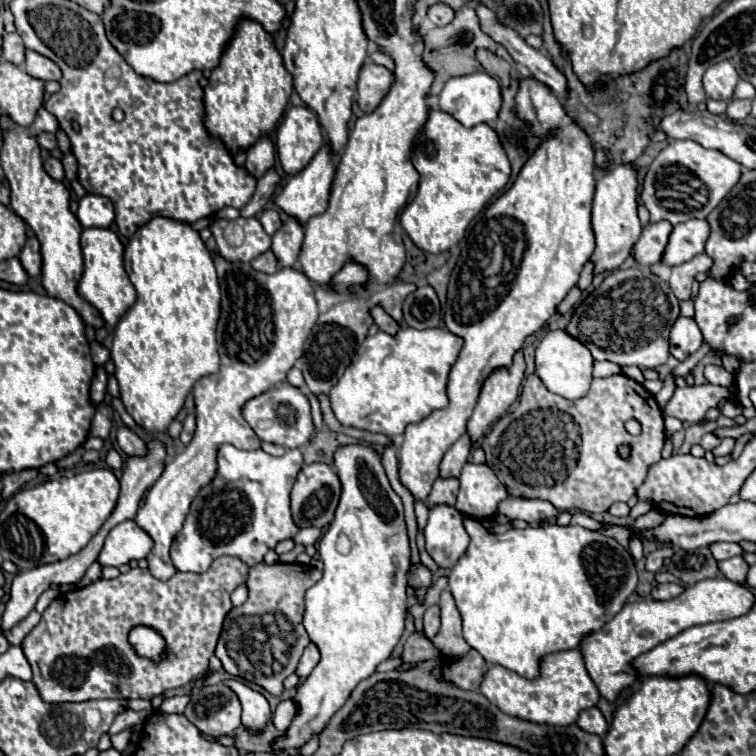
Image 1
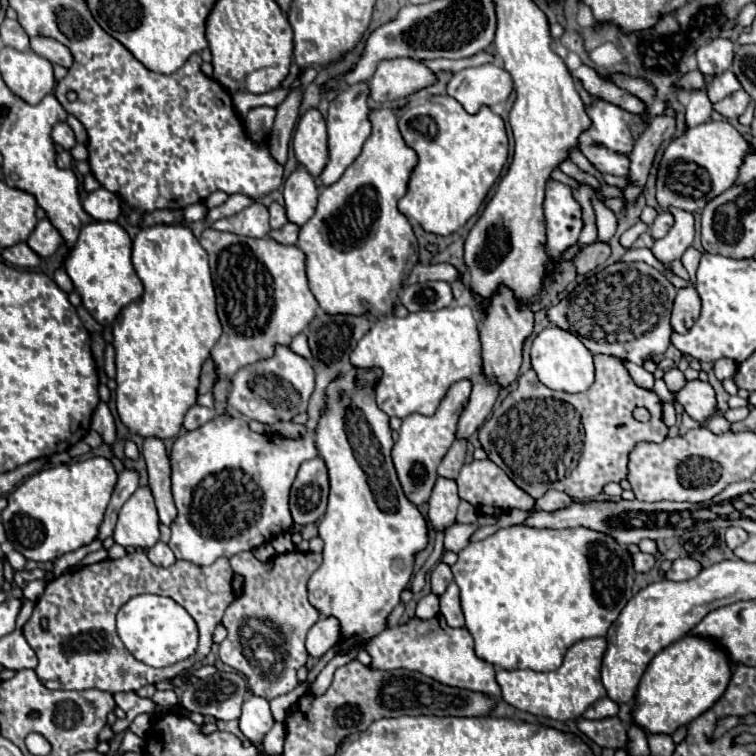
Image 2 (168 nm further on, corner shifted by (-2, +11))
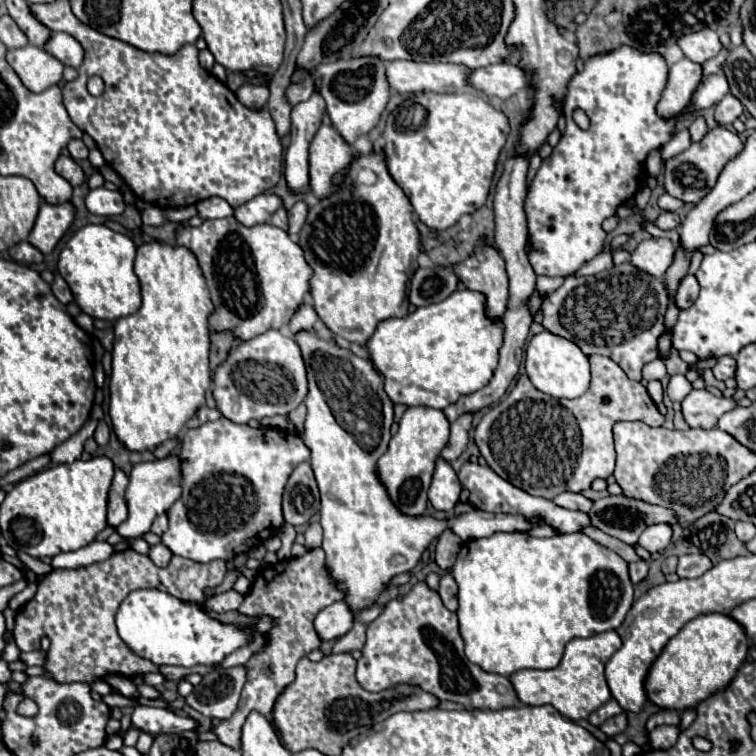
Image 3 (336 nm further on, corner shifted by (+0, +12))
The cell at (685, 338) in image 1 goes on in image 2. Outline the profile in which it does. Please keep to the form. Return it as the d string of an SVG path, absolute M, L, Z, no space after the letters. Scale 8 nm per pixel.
M693 285L677 289L677 297L673 303L673 315L671 315L673 331L683 333L683 329L689 329L697 321L699 309L701 309L701 299Z

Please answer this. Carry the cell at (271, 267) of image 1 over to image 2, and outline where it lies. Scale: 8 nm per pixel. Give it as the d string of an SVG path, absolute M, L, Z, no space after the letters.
M285 223L281 229L277 229L277 231L271 231L269 235L271 237L275 237L279 243L283 243L283 245L295 245L295 241L297 241L297 233L299 233L299 227L295 225L295 223Z

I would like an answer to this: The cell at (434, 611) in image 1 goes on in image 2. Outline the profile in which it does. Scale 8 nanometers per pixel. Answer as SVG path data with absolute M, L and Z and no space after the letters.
M439 561L437 567L431 571L431 591L433 591L435 595L441 595L451 581L453 581L451 567L449 567L447 563Z

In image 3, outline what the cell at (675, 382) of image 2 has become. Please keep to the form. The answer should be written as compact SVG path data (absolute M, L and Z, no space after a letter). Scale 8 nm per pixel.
M675 374L669 378L669 384L667 384L667 396L675 402L675 400L683 400L689 392L691 392L691 382L683 376L683 374Z

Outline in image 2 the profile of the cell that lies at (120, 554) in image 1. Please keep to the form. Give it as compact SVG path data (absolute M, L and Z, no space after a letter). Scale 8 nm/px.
M141 485L121 507L113 531L115 543L123 547L147 549L159 541L159 517L149 487Z

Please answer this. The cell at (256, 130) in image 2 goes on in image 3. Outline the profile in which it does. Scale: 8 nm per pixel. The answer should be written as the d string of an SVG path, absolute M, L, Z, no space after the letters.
M245 84L235 94L237 94L237 98L243 106L247 106L251 110L263 110L265 104L267 104L267 98L269 98L269 88L267 86Z

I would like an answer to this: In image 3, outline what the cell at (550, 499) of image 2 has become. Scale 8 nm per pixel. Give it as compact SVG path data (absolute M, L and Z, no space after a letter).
M561 492L553 498L553 502L561 508L567 508L567 510L589 512L589 508L591 508L591 500L585 498L583 494L575 494L575 492Z

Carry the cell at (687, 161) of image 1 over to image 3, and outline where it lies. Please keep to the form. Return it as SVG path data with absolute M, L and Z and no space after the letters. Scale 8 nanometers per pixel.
M725 126L711 128L699 142L693 142L685 152L681 152L665 162L665 172L663 172L665 192L671 194L673 198L679 198L685 204L701 202L715 186L723 166L731 158L735 158L741 150L743 150L743 142L737 136L737 132L731 132Z

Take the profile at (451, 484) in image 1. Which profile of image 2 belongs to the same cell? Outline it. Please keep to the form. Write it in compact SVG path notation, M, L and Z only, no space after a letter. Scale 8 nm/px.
M455 439L453 445L449 447L447 455L443 457L437 473L441 477L451 477L455 479L459 475L459 469L463 467L463 459L465 459L465 447L467 447L467 441L465 439Z

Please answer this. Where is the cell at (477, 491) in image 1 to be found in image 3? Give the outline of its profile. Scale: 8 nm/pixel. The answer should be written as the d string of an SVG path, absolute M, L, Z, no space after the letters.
M465 462L459 470L459 482L461 486L469 492L469 504L473 508L485 510L485 512L505 512L505 514L523 514L527 518L533 516L543 516L547 524L555 526L561 532L577 532L583 526L589 524L589 516L585 516L585 512L573 512L573 510L565 510L555 506L551 500L545 498L537 498L531 496L519 488L515 488L511 482L503 480L499 474L495 474L489 466L479 466L473 462Z

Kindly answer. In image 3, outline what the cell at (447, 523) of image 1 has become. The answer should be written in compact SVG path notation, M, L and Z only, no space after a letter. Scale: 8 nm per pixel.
M439 458L431 488L429 488L429 502L433 504L435 510L451 512L459 502L459 494L461 494L461 484L457 480L453 466L443 458Z

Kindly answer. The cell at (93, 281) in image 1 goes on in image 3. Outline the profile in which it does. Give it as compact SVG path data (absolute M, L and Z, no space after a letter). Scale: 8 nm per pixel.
M87 224L77 230L59 254L59 274L69 284L75 302L91 318L117 320L141 308L141 286L133 272L135 244L103 224Z

